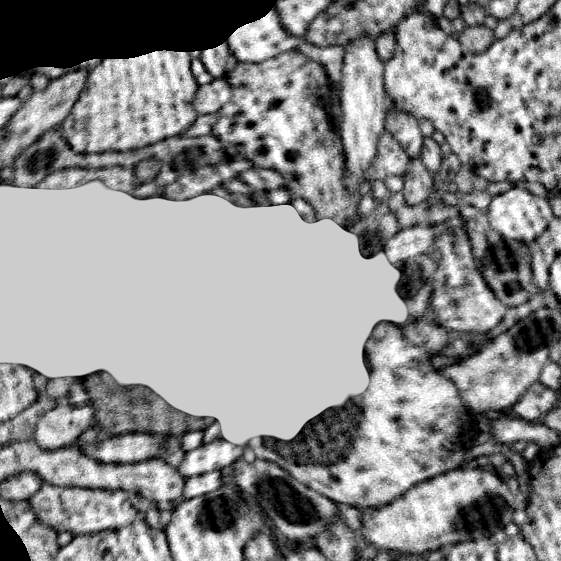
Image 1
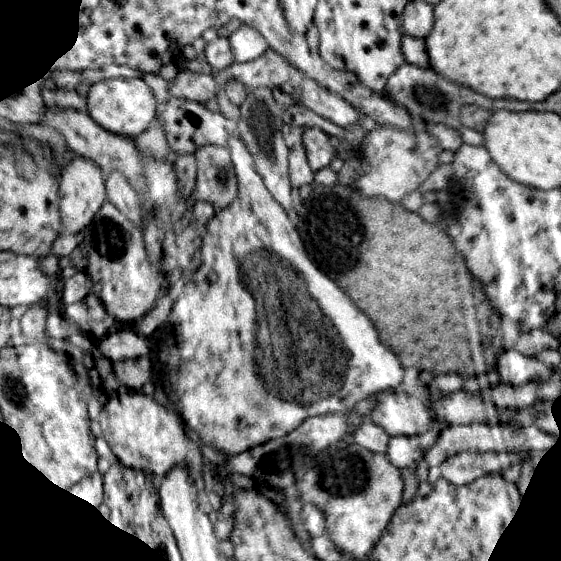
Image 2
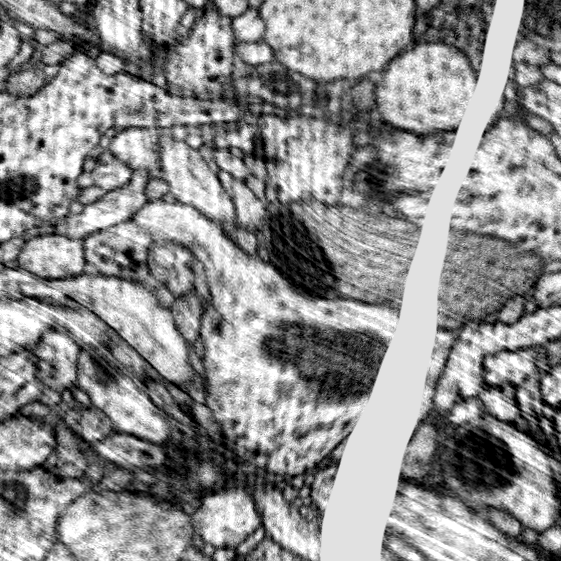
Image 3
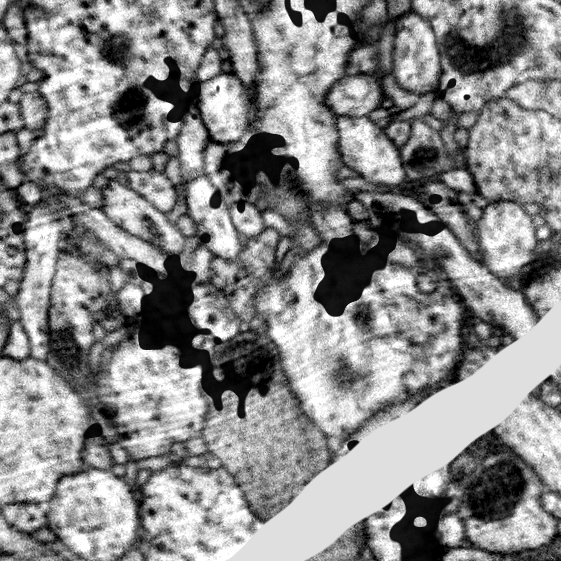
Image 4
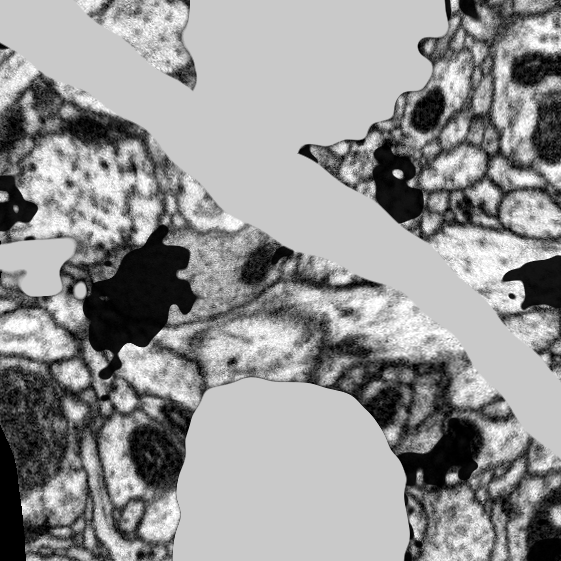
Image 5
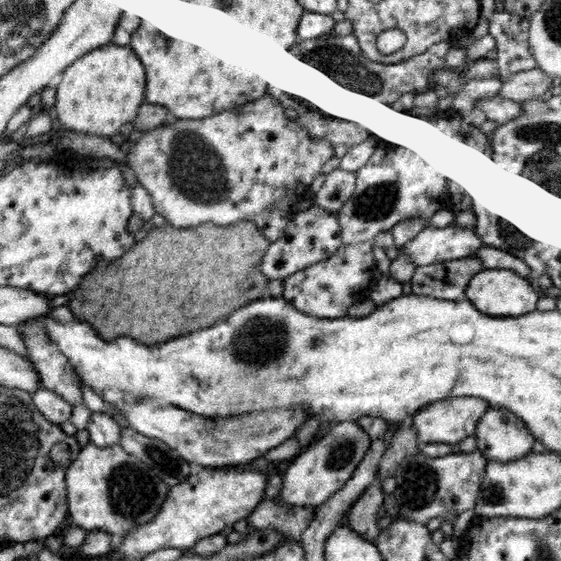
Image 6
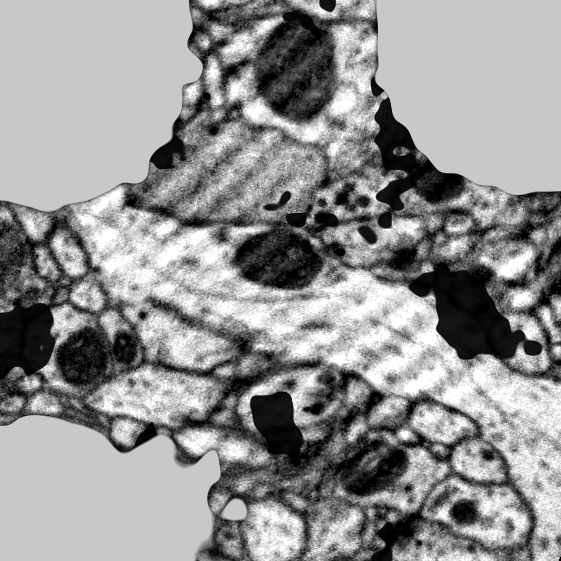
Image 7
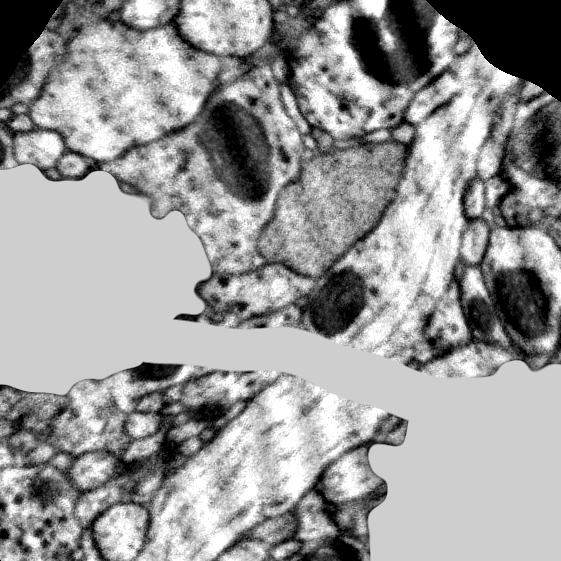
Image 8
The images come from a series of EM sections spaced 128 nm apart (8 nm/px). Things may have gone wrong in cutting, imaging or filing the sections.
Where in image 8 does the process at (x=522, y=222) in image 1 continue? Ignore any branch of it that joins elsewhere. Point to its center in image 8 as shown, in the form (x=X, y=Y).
(x=120, y=533)

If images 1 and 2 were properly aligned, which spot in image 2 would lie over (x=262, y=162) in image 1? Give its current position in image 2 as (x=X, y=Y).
(x=367, y=104)

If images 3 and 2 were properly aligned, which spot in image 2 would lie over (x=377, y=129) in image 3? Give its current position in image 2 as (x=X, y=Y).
(x=482, y=154)

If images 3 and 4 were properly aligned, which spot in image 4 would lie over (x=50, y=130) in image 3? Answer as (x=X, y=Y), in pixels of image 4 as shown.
(x=83, y=132)

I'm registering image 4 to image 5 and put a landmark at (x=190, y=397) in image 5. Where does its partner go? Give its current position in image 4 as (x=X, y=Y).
(x=403, y=403)

